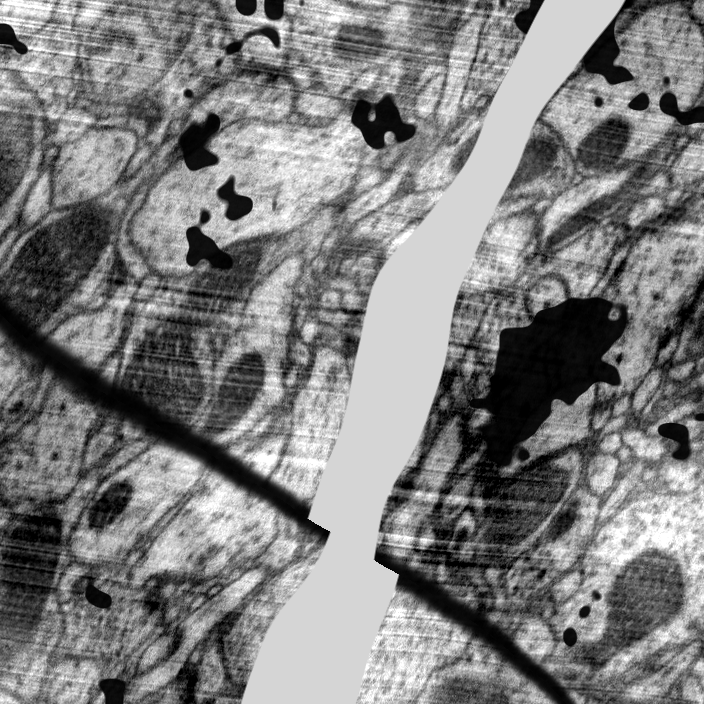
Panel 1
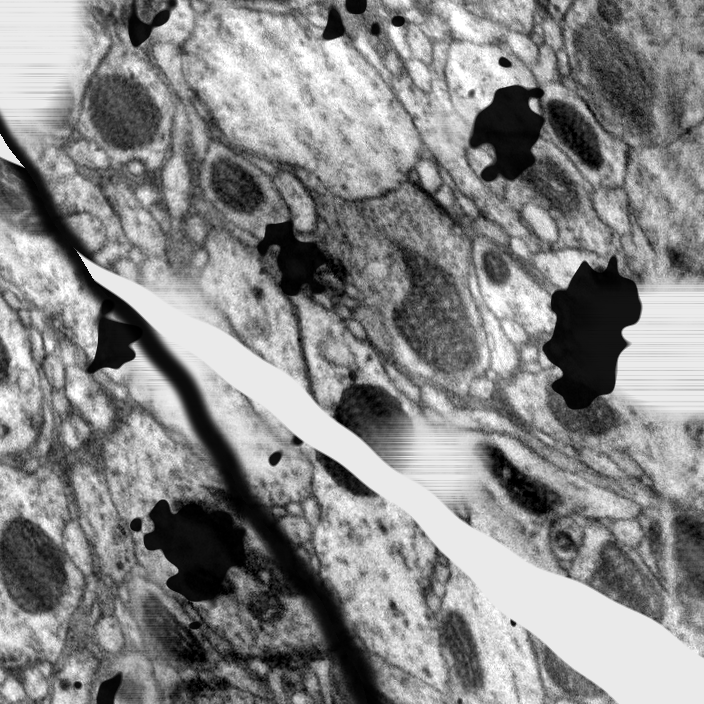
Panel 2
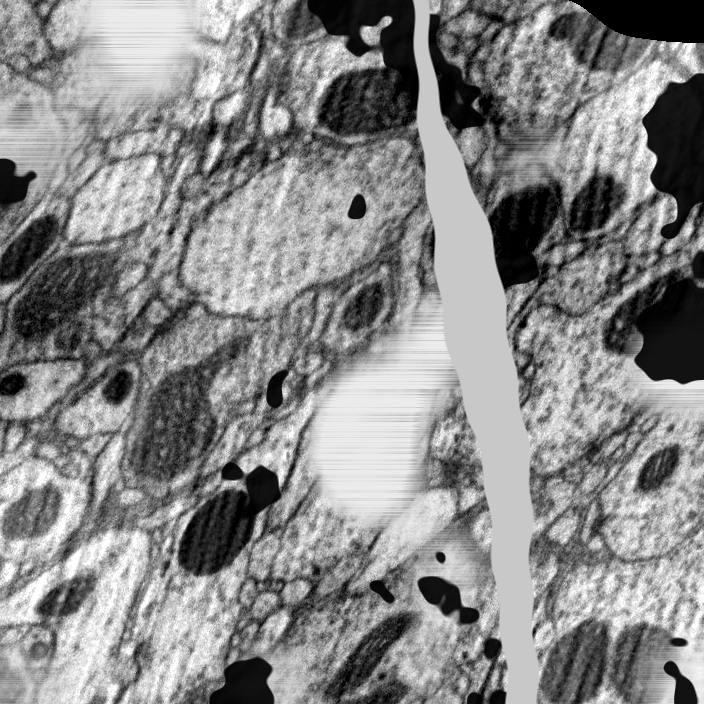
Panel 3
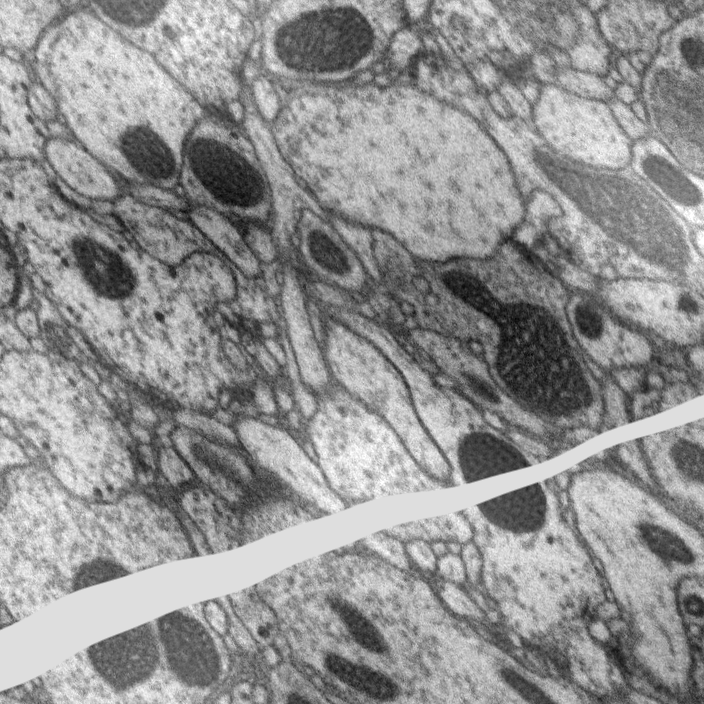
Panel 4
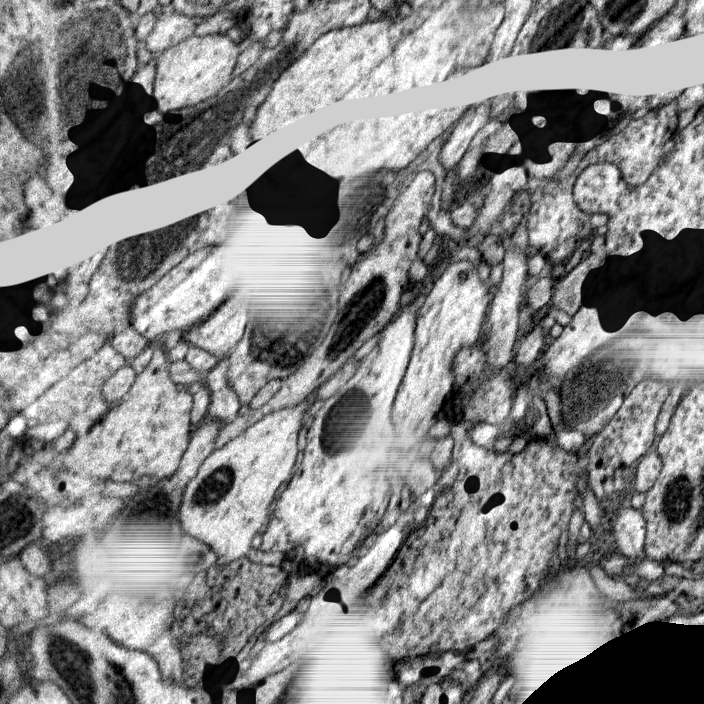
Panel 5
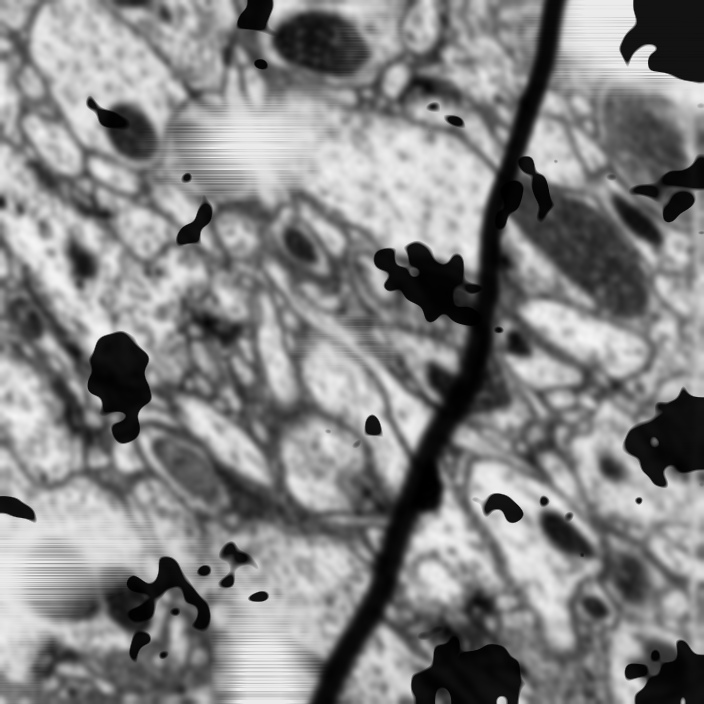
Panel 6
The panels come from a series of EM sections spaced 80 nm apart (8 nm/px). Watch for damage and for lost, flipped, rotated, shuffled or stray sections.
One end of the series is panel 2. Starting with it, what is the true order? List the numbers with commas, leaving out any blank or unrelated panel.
2, 3, 4, 6, 5, 1

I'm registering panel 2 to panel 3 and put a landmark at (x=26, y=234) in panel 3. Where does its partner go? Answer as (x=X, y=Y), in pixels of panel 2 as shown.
(x=585, y=127)

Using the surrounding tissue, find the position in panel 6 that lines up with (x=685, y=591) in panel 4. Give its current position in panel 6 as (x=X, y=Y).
(x=588, y=590)

